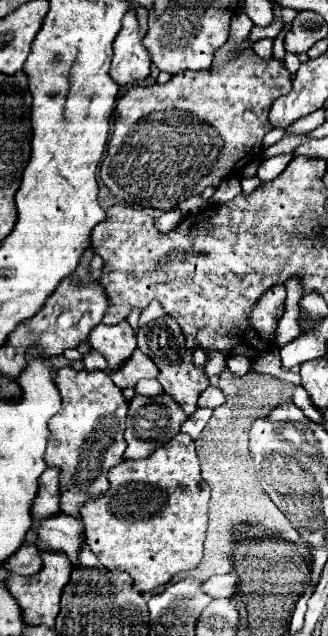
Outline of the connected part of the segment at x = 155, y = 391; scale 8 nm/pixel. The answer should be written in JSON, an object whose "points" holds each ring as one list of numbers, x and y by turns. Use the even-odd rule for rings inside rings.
{"points":[[140,380,136,386,134,386,136,394,142,394,142,396,158,396,162,392,162,386,158,380]]}

